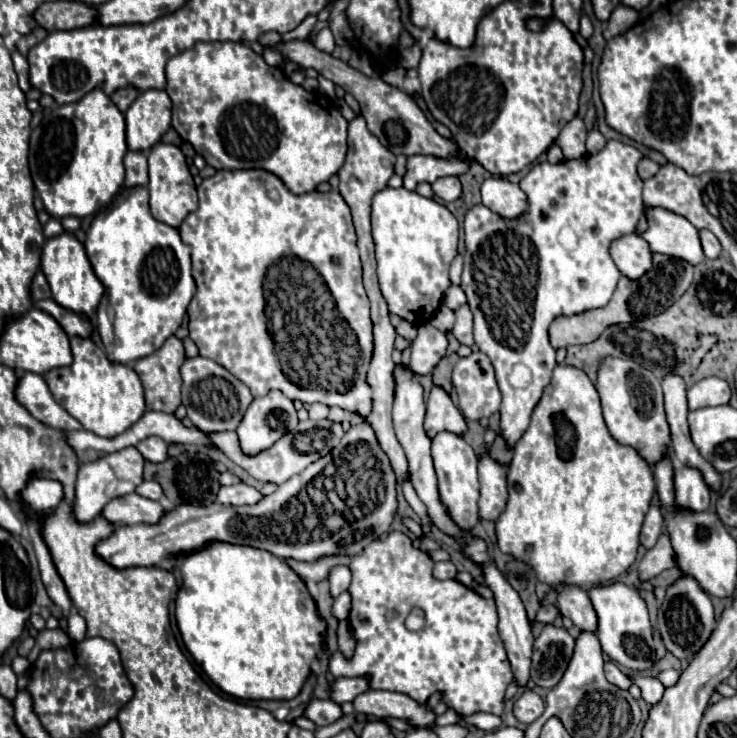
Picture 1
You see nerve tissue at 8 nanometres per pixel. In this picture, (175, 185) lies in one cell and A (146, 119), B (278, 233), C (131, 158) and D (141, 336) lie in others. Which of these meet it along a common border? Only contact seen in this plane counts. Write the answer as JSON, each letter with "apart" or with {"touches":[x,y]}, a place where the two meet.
{"A":{"touches":[152,146]},"B":{"touches":[192,210]},"C":{"touches":[148,169]},"D":{"touches":[153,215]}}

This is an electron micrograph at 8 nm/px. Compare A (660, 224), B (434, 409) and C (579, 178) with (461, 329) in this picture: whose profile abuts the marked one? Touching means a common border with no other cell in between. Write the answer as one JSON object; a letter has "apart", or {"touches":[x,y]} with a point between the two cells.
{"A":"apart","B":"apart","C":{"touches":[472,320]}}

